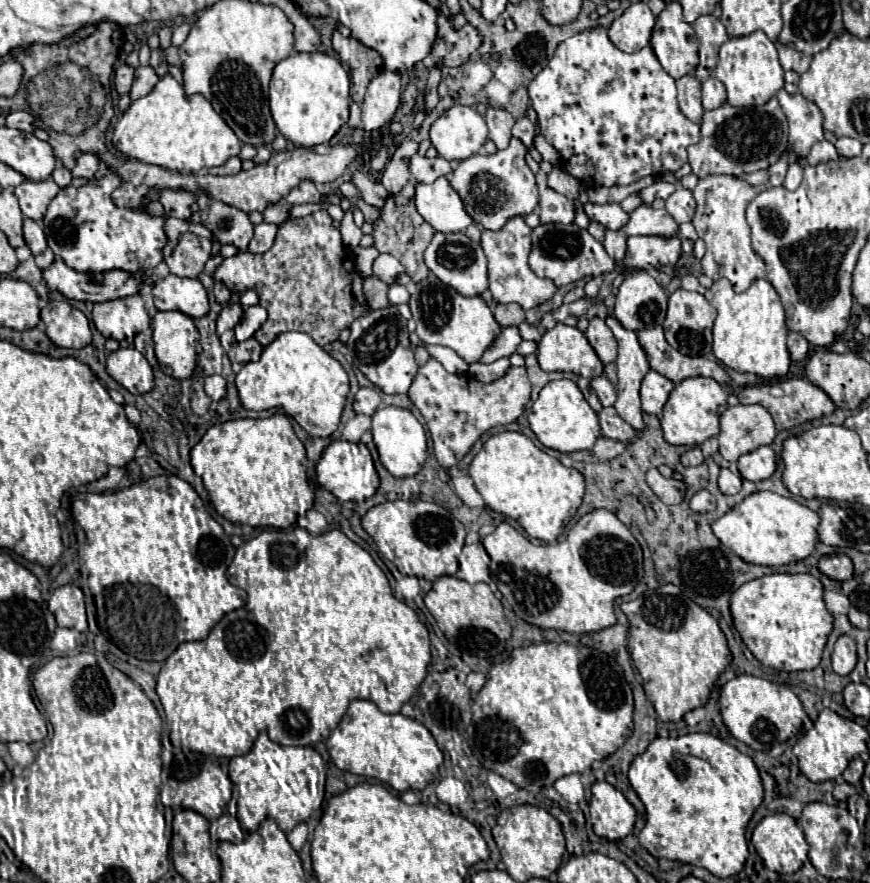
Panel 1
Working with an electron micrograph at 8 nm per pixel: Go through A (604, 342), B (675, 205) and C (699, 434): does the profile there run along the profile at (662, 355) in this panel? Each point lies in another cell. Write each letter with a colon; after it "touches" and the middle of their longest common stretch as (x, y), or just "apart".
A: apart
B: apart
C: touches (702, 376)

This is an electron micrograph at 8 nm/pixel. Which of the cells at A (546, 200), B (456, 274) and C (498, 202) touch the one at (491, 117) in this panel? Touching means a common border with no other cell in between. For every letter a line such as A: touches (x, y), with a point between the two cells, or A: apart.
A: apart
B: apart
C: touches (507, 145)

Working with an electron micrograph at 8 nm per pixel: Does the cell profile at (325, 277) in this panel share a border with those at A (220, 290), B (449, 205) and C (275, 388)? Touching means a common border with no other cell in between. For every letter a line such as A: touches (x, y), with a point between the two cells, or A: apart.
A: touches (226, 286)
B: apart
C: touches (298, 331)

